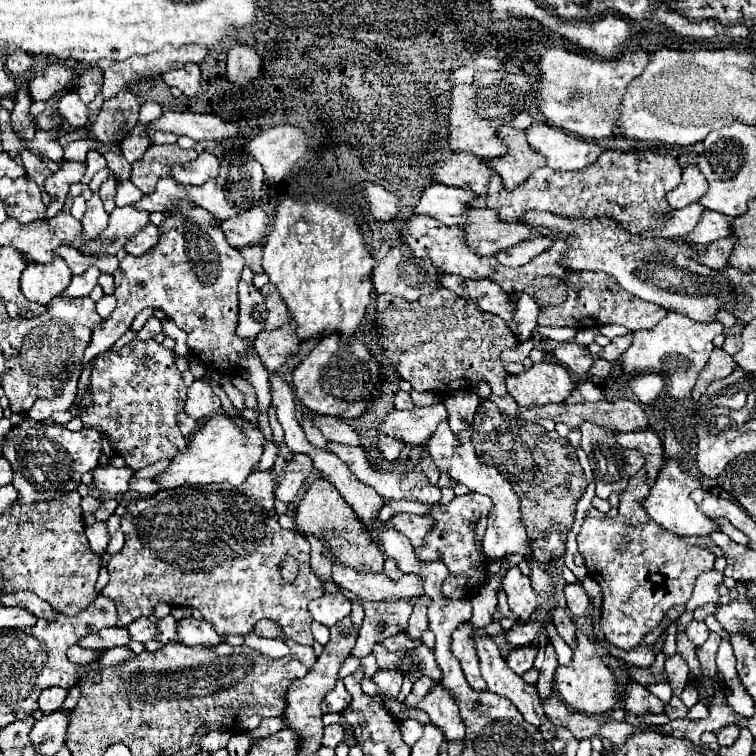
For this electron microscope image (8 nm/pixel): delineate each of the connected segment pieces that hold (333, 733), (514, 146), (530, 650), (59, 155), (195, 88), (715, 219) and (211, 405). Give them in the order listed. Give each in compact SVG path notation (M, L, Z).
M339 724L325 726L325 730L323 730L323 746L335 748L341 740L343 740L343 728Z
M501 126L497 130L497 136L505 142L507 152L503 156L489 158L487 164L501 176L507 190L513 190L517 184L525 182L533 174L533 170L545 166L545 158L529 148L523 130Z
M533 642L531 646L521 646L521 648L515 648L511 650L509 658L507 658L507 664L509 668L517 674L517 676L523 676L531 666L533 666L533 660L537 656L537 644Z
M37 130L35 138L31 142L23 142L33 154L37 152L43 152L47 154L51 160L63 160L63 148L59 146L59 142L55 140L57 132L55 130L49 130L49 132L43 132L43 130Z
M185 64L179 70L171 70L161 76L169 86L177 86L185 96L193 98L201 90L201 70L197 64Z
M705 210L705 216L697 222L697 228L689 232L689 236L683 236L683 242L697 246L697 244L709 244L717 238L727 238L731 234L731 218L725 218L725 214Z
M195 380L187 392L185 414L189 418L201 420L201 418L207 418L211 414L217 414L219 410L221 410L221 402L219 402L217 394L213 392L211 384L205 380Z

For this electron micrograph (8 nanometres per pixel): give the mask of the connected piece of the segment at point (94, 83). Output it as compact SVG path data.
M95 66L95 68L81 72L81 76L75 80L75 90L81 96L81 100L85 104L89 104L101 90L101 84L103 84L103 70L99 66Z

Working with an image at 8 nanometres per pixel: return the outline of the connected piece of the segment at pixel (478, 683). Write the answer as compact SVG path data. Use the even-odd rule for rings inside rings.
M471 622L459 624L451 636L451 652L453 656L459 658L469 686L473 690L487 690L477 664L477 652L473 652L473 632L485 632L485 634L495 632L495 624L489 624L485 628L475 628Z

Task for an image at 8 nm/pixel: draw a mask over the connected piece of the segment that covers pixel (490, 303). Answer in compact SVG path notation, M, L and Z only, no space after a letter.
M443 274L441 286L465 300L473 300L481 310L501 316L507 322L509 330L517 332L517 324L513 322L515 304L493 280L469 280L455 274Z

